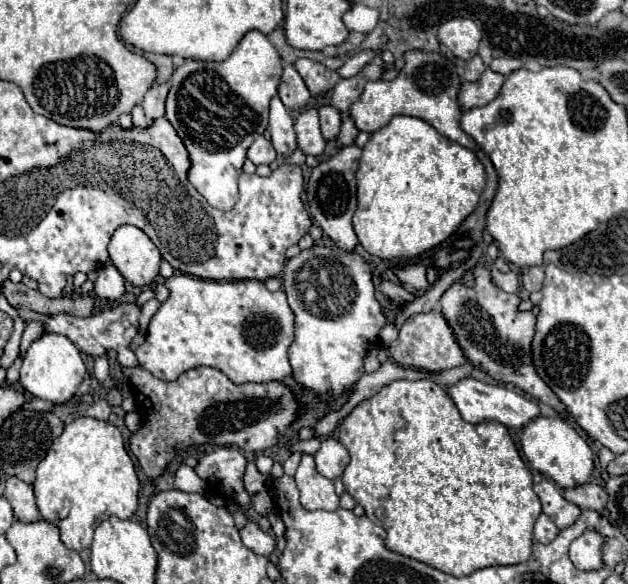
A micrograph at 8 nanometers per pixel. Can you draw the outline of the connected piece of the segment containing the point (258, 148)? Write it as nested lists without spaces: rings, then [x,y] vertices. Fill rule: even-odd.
[[[257,136],[247,152],[247,158],[257,166],[257,164],[271,164],[277,158],[277,154],[265,136]]]

